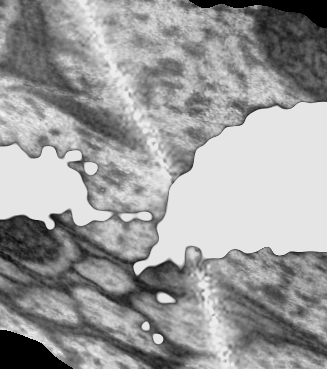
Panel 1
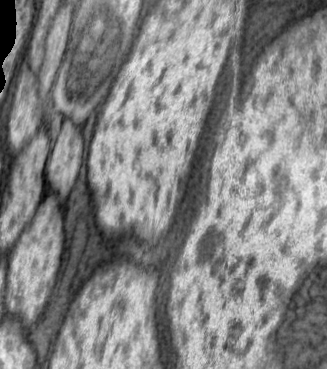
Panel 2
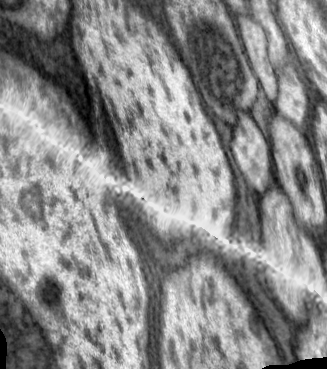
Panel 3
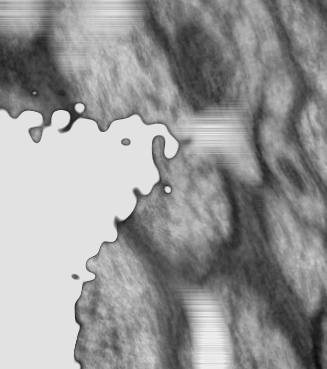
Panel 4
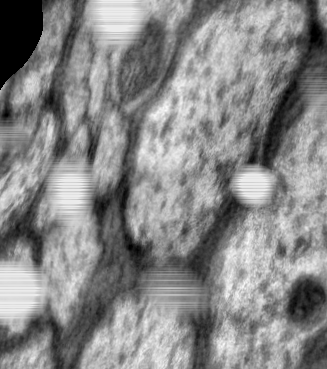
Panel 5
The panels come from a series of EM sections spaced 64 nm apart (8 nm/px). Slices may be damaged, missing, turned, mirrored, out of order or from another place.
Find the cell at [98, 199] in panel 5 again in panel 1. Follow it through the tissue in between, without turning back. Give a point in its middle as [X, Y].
[115, 282]

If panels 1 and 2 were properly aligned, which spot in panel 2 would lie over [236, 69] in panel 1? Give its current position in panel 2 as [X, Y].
[286, 235]

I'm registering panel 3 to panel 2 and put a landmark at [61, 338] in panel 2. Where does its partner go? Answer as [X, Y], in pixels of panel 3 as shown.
[262, 324]

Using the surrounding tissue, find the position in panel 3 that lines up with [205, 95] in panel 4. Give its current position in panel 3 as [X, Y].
[215, 105]

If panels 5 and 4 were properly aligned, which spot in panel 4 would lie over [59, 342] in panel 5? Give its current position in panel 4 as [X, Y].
[314, 333]

